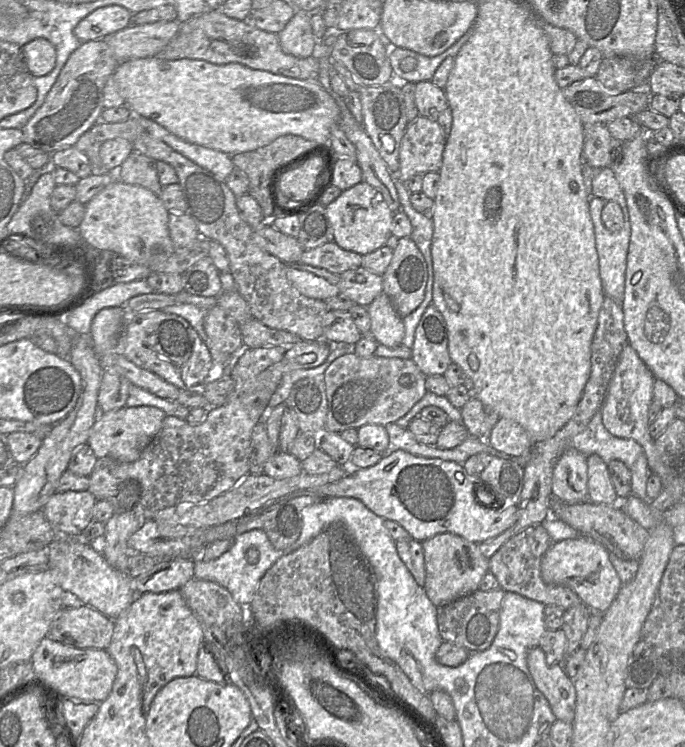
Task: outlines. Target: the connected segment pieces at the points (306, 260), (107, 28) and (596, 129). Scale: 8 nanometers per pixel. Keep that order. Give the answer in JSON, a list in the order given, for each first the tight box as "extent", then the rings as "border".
[{"extent":[299,241,361,274],"border":[[[332,241],[313,249],[304,250],[299,263],[323,268],[333,274],[341,274],[360,267],[361,260],[360,254],[344,250]]]},{"extent":[74,5,133,42],"border":[[[108,5],[95,9],[82,19],[74,29],[82,42],[94,41],[125,29],[132,24],[133,14],[120,5]]]},{"extent":[583,125,617,168],"border":[[[584,125],[583,160],[593,168],[609,167],[617,142],[608,132],[606,125]]]}]

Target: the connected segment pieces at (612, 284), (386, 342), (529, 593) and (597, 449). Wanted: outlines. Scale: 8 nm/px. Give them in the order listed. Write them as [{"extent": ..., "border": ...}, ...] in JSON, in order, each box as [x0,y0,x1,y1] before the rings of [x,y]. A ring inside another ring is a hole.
[{"extent":[589,196,631,305],"border":[[[590,196],[589,210],[594,226],[599,274],[604,296],[607,295],[616,302],[621,302],[622,305],[625,290],[627,255],[631,236],[629,211],[627,205],[625,205],[627,215],[624,215],[622,228],[617,232],[610,232],[604,226],[601,218],[605,203],[606,201],[599,197]]]},{"extent":[367,292,404,348],"border":[[[383,292],[367,307],[370,319],[370,336],[381,345],[394,348],[402,345],[404,323],[389,297]]]},{"extent":[489,524,581,610],"border":[[[541,524],[531,525],[508,539],[490,558],[489,571],[498,580],[499,587],[504,591],[515,592],[526,598],[546,605],[555,605],[566,610],[581,603],[580,597],[570,588],[561,585],[547,584],[541,577],[541,559],[552,544],[549,534]]]},{"extent":[568,409,644,468],"border":[[[601,409],[593,415],[586,429],[571,439],[568,447],[586,457],[597,454],[606,464],[612,460],[622,461],[628,468],[644,453],[635,440],[619,438],[607,431],[602,422]]]}]

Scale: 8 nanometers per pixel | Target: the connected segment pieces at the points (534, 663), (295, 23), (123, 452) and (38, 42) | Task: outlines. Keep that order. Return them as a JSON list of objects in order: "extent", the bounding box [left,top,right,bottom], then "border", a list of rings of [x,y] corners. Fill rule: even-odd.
[{"extent":[527,646,576,723],"border":[[[536,646],[527,654],[527,665],[537,689],[548,700],[556,719],[573,723],[576,691],[563,664],[549,664],[543,649]]]},{"extent":[277,11,317,58],"border":[[[297,11],[277,36],[284,53],[297,58],[313,56],[317,42],[312,33],[310,13]]]},{"extent":[87,406,166,462],"border":[[[124,406],[99,413],[90,430],[87,444],[97,458],[110,457],[121,462],[134,462],[159,432],[166,416],[166,413],[161,409],[150,406]]]},{"extent":[22,38,56,76],"border":[[[36,38],[22,47],[22,54],[29,72],[35,76],[45,76],[56,64],[56,49],[45,38]]]}]

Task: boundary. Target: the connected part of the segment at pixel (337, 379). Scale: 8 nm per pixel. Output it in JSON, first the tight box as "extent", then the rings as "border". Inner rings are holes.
{"extent":[323,352,426,433],"border":[[[353,352],[335,359],[323,374],[327,398],[324,431],[340,433],[366,424],[396,423],[426,394],[426,376],[410,359],[360,357]]]}

